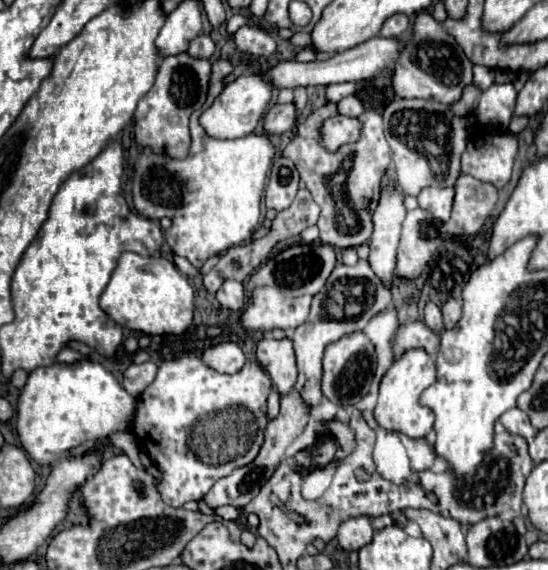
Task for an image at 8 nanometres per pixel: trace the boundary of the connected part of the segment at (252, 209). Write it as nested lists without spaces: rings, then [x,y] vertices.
[[[199,114],[191,118],[191,148],[187,158],[177,160],[167,156],[167,168],[175,172],[175,180],[183,184],[183,204],[179,208],[155,208],[143,196],[143,180],[147,176],[133,176],[133,206],[145,216],[167,216],[173,224],[165,232],[165,240],[173,254],[187,258],[195,268],[201,268],[207,258],[245,242],[261,214],[261,196],[267,174],[275,156],[275,146],[269,134],[247,134],[235,140],[211,138],[199,124]]]

